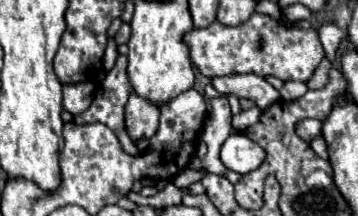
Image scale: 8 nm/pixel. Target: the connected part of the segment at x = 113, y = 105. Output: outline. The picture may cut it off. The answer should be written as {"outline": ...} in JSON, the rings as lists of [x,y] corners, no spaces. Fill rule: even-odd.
{"outline":[[[120,55],[114,69],[106,73],[106,79],[102,81],[102,85],[96,91],[96,99],[92,101],[90,109],[84,111],[82,115],[74,117],[76,123],[104,123],[108,125],[120,139],[122,147],[126,153],[130,155],[138,155],[138,147],[134,145],[134,141],[128,137],[126,131],[126,123],[124,123],[124,105],[132,93],[132,85],[128,81],[128,57]],[[124,129],[124,135],[122,135]]]}

